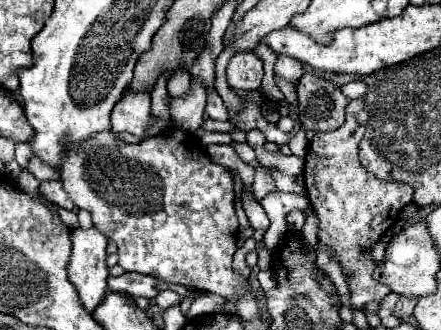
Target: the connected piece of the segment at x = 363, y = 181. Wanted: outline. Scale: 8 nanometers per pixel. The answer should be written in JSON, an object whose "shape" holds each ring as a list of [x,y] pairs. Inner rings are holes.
{"shape":[[[354,99],[348,103],[348,121],[336,129],[336,131],[328,131],[322,135],[314,135],[314,141],[308,147],[308,155],[306,155],[306,165],[304,165],[304,183],[306,183],[306,193],[308,199],[312,203],[312,209],[318,217],[318,243],[328,247],[334,255],[336,261],[340,263],[344,277],[348,281],[348,289],[350,289],[350,303],[356,309],[362,309],[364,305],[372,303],[372,301],[382,301],[390,289],[382,287],[378,281],[372,279],[372,271],[376,267],[376,263],[370,257],[370,247],[380,241],[380,237],[398,221],[398,215],[402,211],[402,207],[412,203],[412,187],[404,185],[404,183],[396,183],[396,181],[382,181],[382,179],[374,179],[374,175],[366,173],[366,169],[362,167],[360,159],[358,159],[358,143],[362,139],[362,133],[366,131],[366,123],[368,123],[368,115],[364,109],[364,99]]]}

